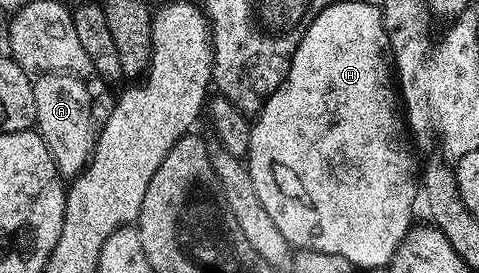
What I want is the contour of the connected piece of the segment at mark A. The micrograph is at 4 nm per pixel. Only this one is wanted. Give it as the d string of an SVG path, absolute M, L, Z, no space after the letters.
M45 73L34 81L35 128L42 135L60 176L75 179L84 172L84 166L92 160L96 147L97 130L92 130L92 101L88 89L79 76L66 73Z

